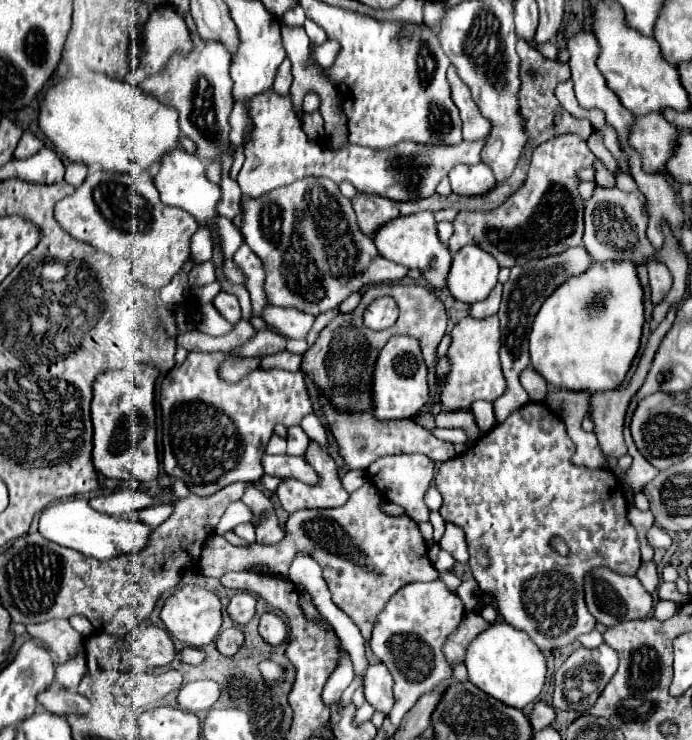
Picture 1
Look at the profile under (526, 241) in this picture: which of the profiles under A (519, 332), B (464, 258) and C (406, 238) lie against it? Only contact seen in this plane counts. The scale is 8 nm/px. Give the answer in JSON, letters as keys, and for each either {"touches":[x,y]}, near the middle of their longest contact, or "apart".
{"A":{"touches":[547,256]},"B":{"touches":[481,249]},"C":{"touches":[449,249]}}

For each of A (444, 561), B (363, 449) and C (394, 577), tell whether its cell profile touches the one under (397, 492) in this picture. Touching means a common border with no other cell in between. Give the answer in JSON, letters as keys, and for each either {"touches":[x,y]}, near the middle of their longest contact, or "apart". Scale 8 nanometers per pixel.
{"A":"apart","B":{"touches":[399,454]},"C":{"touches":[375,487]}}

